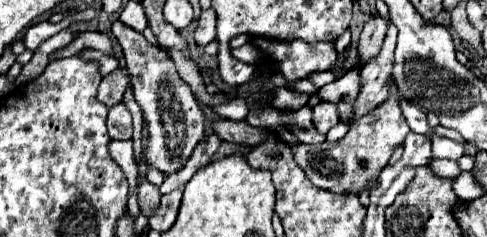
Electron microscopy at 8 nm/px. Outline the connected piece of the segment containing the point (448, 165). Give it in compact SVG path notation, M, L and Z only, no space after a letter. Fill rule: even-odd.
M434 159L431 168L435 170L437 176L445 176L445 178L455 178L461 173L461 169L455 161L448 159ZM443 168L443 170L441 170Z

